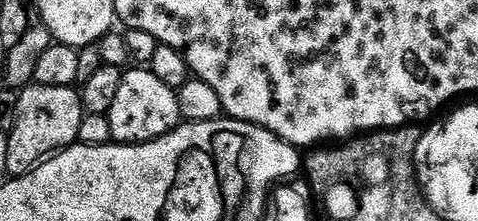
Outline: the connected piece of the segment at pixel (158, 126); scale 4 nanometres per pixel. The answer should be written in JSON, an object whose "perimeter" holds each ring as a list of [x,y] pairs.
{"perimeter":[[[148,67],[132,68],[123,71],[123,82],[119,82],[119,91],[108,115],[113,140],[118,144],[145,144],[148,140],[158,140],[182,123],[175,89],[155,78]]]}

